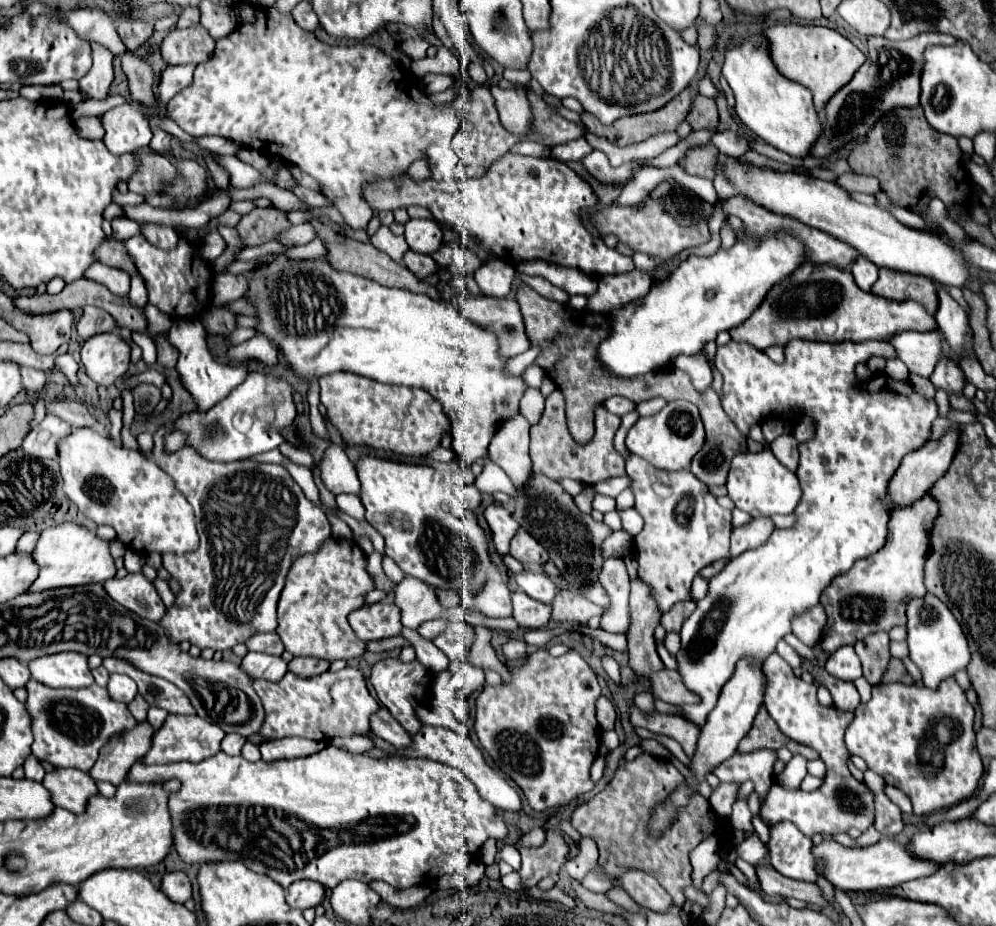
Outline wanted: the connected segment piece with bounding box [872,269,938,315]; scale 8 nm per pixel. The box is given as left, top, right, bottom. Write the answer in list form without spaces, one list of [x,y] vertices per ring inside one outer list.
[[[880,269],[880,277],[874,283],[872,291],[876,295],[882,295],[882,297],[894,299],[894,301],[914,299],[914,301],[922,303],[930,315],[934,315],[938,309],[936,285],[928,277],[922,277],[922,275]]]

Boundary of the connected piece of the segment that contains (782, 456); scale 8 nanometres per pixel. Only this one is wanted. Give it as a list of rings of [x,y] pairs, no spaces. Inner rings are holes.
[[[790,433],[780,435],[776,441],[772,441],[770,449],[784,467],[788,467],[790,471],[796,471],[796,467],[798,467],[798,441],[794,441],[794,437]]]

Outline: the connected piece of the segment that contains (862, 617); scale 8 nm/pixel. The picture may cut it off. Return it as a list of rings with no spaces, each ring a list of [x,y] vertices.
[[[926,493],[918,501],[906,507],[896,507],[892,511],[892,519],[888,525],[888,541],[886,545],[874,553],[868,559],[856,561],[854,569],[850,569],[844,575],[838,575],[822,593],[820,603],[830,615],[830,623],[824,629],[824,637],[818,643],[818,647],[826,653],[834,653],[842,645],[854,645],[862,637],[876,633],[876,631],[890,631],[896,625],[906,625],[906,601],[910,597],[924,597],[928,591],[924,587],[924,563],[930,553],[930,529],[934,527],[934,521],[938,519],[938,503]]]

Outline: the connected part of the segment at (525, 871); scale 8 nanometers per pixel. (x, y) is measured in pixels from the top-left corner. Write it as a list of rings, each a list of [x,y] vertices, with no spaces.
[[[548,831],[546,843],[540,847],[520,847],[522,867],[520,867],[520,885],[522,889],[532,889],[538,885],[540,879],[558,873],[560,867],[566,863],[568,843],[562,839],[560,833]]]

